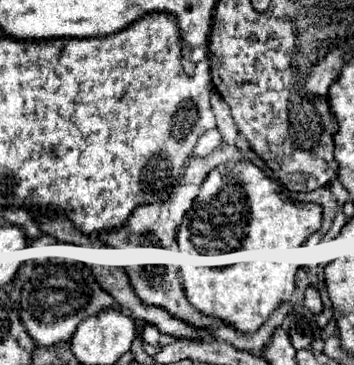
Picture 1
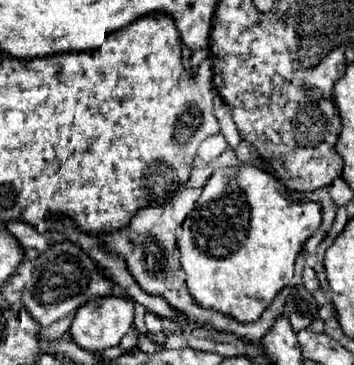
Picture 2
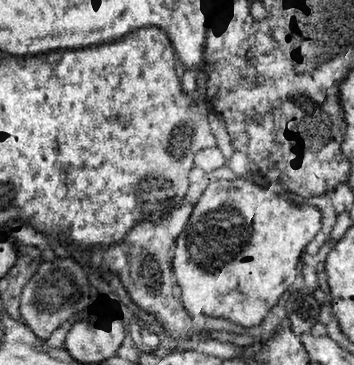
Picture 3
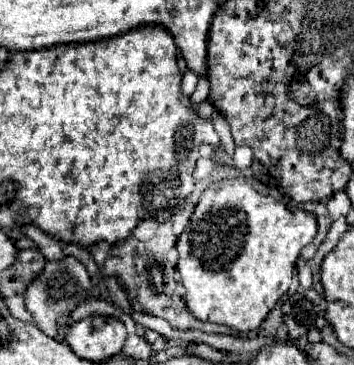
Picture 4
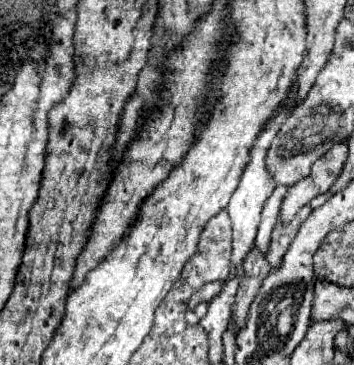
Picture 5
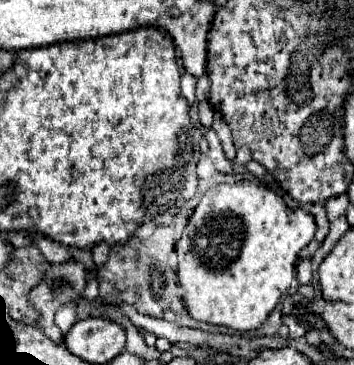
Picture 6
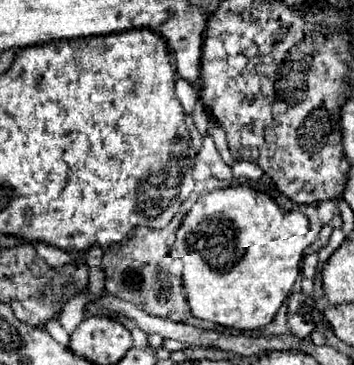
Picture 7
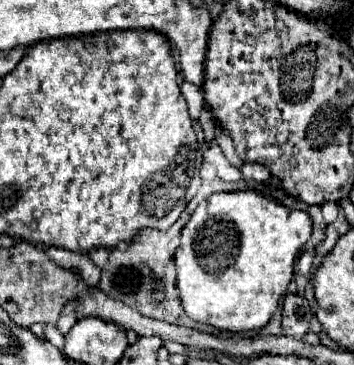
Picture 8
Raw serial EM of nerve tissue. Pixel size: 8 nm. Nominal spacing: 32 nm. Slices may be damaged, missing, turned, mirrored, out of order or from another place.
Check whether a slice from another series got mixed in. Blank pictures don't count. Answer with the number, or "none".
5

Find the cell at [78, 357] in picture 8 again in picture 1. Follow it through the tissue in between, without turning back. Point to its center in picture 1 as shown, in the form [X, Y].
[100, 342]

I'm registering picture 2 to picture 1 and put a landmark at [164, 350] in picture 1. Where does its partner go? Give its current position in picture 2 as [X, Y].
[164, 336]

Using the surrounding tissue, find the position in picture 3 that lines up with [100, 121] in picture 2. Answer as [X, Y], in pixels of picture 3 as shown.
[96, 132]

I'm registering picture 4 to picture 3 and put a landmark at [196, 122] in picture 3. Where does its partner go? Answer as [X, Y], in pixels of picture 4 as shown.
[199, 118]

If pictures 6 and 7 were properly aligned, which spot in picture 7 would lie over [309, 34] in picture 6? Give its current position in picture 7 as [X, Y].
[304, 35]

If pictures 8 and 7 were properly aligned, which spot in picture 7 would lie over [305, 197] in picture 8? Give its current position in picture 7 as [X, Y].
[300, 198]

